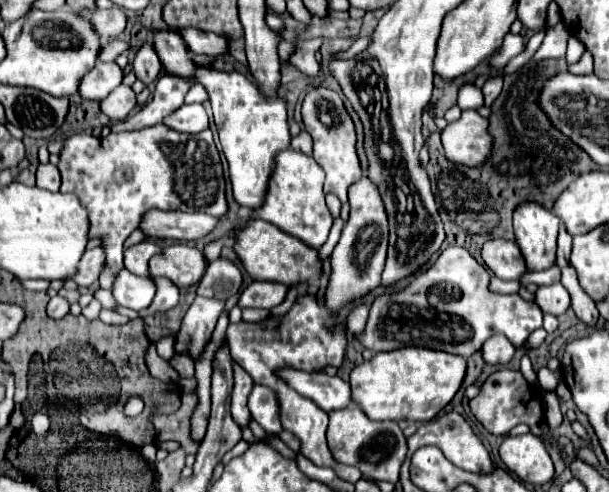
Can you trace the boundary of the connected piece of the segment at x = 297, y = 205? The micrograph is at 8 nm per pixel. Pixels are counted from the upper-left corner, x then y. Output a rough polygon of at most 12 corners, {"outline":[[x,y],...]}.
{"outline":[[281,151],[251,217],[319,249],[333,217],[313,157]]}

